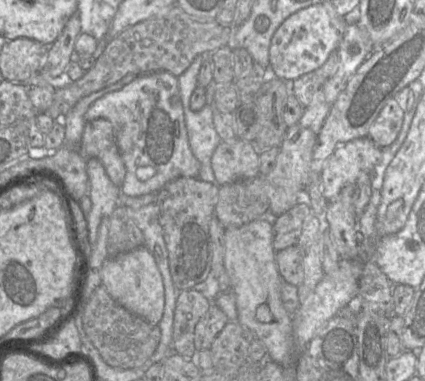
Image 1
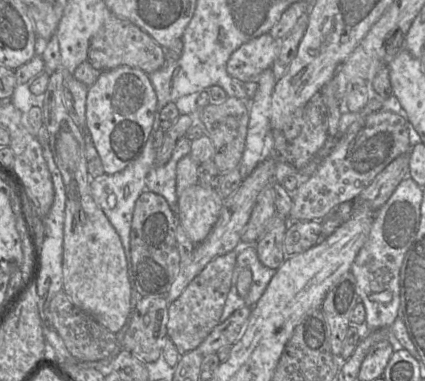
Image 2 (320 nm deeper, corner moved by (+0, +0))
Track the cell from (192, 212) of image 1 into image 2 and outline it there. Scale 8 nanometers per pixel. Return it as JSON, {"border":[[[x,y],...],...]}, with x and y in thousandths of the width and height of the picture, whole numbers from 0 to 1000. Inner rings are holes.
{"border":[[[341,496],[322,520],[306,604],[301,724],[313,761],[334,777],[393,772],[426,701],[414,630],[414,564],[388,520]]]}

